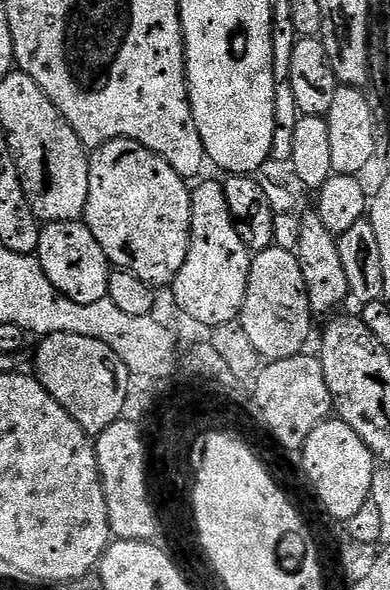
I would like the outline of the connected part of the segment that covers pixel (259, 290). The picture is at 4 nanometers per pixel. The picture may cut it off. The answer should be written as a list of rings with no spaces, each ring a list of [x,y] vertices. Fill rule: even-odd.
[[[287,248],[274,249],[260,249],[258,251],[260,254],[249,262],[245,300],[237,319],[237,322],[245,322],[241,337],[268,363],[285,360],[285,352],[291,352],[291,357],[300,356],[301,351],[297,348],[297,342],[302,342],[297,338],[297,334],[293,336],[285,334],[289,338],[283,338],[283,334],[277,334],[277,316],[279,312],[283,312],[283,306],[287,306],[285,300],[289,298],[289,292],[296,290],[301,285],[301,281],[292,251]]]

